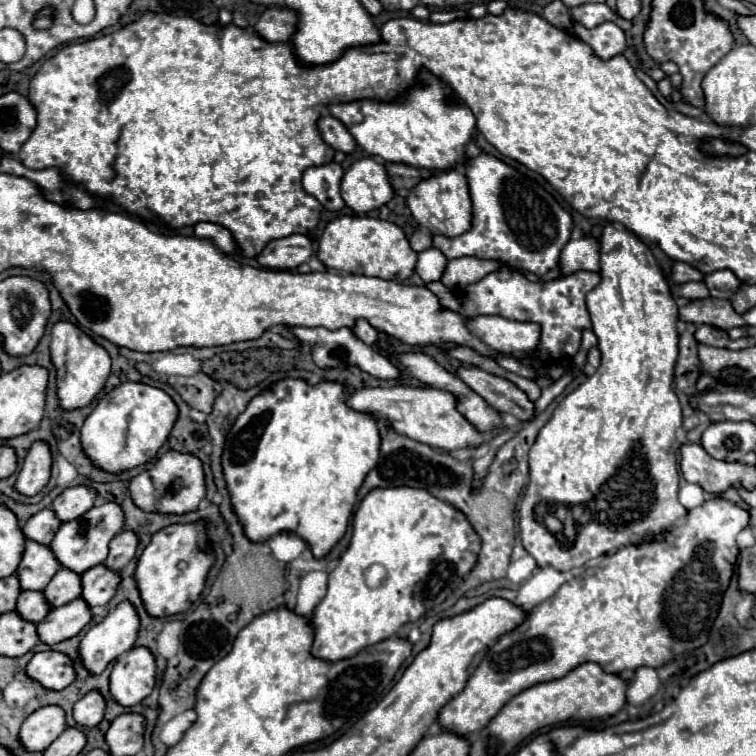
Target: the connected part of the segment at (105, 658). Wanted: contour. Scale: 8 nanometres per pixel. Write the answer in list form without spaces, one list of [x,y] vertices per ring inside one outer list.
[[[125,600],[107,618],[93,626],[79,644],[79,654],[85,668],[91,674],[99,674],[123,652],[131,650],[139,634],[139,614],[137,608]]]

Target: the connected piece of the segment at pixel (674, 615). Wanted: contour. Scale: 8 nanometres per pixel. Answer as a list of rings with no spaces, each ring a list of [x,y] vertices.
[[[723,496],[707,500],[703,506],[689,510],[685,522],[677,524],[677,530],[667,532],[665,538],[639,546],[623,546],[615,554],[607,556],[599,566],[587,568],[571,582],[565,582],[549,600],[529,610],[529,616],[521,626],[501,636],[489,648],[465,690],[439,712],[443,728],[469,738],[513,696],[535,684],[563,678],[583,662],[597,662],[605,672],[619,674],[623,670],[637,670],[639,666],[659,668],[677,654],[703,646],[719,614],[725,590],[733,576],[735,560],[741,552],[735,536],[749,526],[749,518],[751,514],[745,508]]]

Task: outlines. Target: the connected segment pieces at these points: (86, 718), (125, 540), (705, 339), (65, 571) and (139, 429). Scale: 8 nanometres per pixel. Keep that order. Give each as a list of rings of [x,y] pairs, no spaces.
[[[99,690],[87,692],[73,708],[73,718],[77,726],[83,728],[93,728],[103,720],[105,714],[105,698],[101,696]]]
[[[133,530],[119,532],[109,544],[109,556],[105,560],[105,566],[119,572],[125,564],[129,564],[135,558],[137,546],[139,546],[139,536]]]
[[[703,324],[703,326],[697,328],[695,338],[697,338],[697,342],[701,342],[701,344],[719,346],[719,348],[729,348],[729,350],[741,350],[741,348],[747,348],[747,346],[753,344],[753,340],[749,340],[749,338],[731,340],[725,330],[715,328],[715,326],[707,326],[707,324]]]
[[[61,568],[43,590],[43,594],[51,606],[69,604],[71,600],[79,598],[81,592],[83,592],[81,574],[69,570],[69,568]]]
[[[123,382],[105,394],[87,416],[81,428],[83,452],[95,466],[109,472],[123,472],[141,466],[157,456],[159,448],[169,438],[177,416],[179,408],[165,390],[143,382]]]

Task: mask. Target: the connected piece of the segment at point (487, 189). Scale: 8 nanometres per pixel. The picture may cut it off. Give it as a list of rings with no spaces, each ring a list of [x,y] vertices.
[[[489,154],[467,160],[467,180],[473,200],[473,228],[457,238],[433,236],[435,248],[449,260],[461,256],[503,260],[515,270],[525,270],[537,278],[559,264],[559,254],[569,242],[573,220],[541,184]]]

